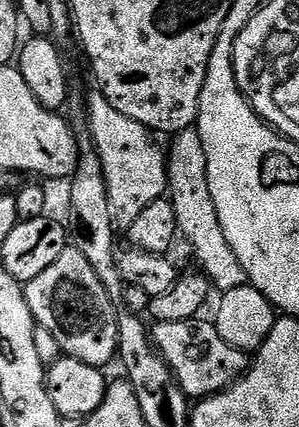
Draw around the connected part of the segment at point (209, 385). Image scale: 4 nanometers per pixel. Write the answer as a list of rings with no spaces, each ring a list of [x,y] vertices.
[[[203,317],[155,323],[150,332],[151,344],[159,350],[159,356],[169,365],[188,400],[198,401],[209,395],[216,395],[218,391],[234,385],[247,372],[248,352],[233,349],[233,345],[221,341],[214,322],[207,320],[206,323]]]

